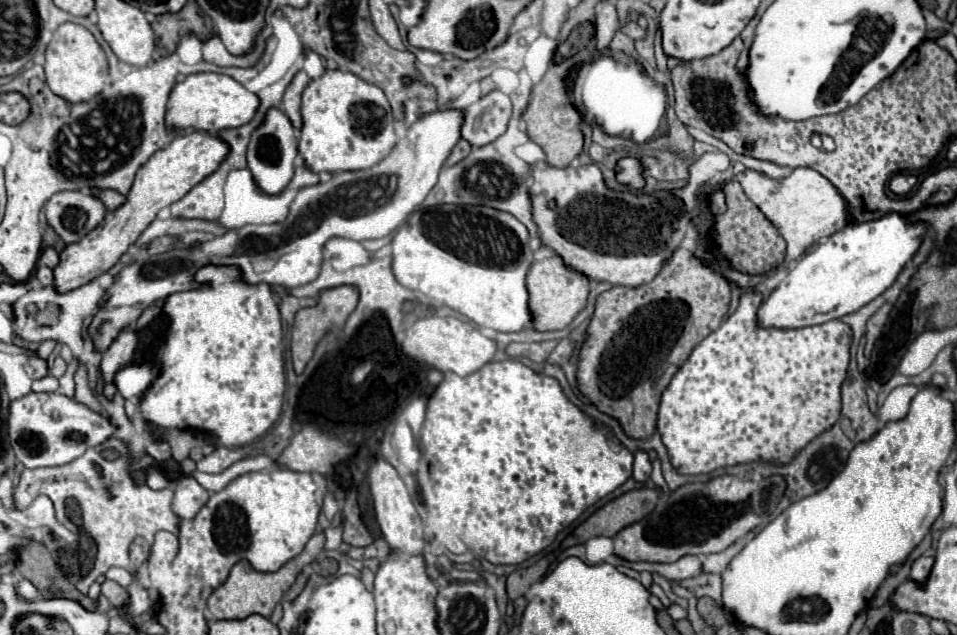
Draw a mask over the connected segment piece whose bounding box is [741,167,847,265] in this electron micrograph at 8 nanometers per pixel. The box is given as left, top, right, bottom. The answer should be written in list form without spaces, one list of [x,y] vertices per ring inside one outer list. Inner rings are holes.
[[[799,167],[781,181],[767,179],[765,175],[747,169],[741,173],[741,185],[747,197],[761,209],[761,213],[779,229],[779,233],[787,241],[785,265],[801,257],[819,239],[833,235],[833,231],[841,231],[841,227],[845,227],[847,223],[845,199],[815,169]]]

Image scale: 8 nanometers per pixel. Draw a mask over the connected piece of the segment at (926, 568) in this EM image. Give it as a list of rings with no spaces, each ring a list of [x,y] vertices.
[[[919,557],[919,559],[915,559],[915,563],[911,567],[911,579],[923,583],[927,579],[931,567],[933,567],[933,557]]]

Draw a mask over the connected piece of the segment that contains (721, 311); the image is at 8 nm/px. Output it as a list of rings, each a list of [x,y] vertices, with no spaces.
[[[677,249],[661,267],[657,277],[641,287],[611,287],[595,301],[595,311],[587,327],[587,339],[579,351],[577,387],[601,411],[617,419],[631,439],[647,439],[657,431],[657,409],[663,393],[677,369],[691,355],[693,347],[713,333],[729,309],[731,285],[713,269],[701,265],[687,249]]]

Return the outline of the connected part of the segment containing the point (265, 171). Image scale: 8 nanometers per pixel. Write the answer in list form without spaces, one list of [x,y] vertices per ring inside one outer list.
[[[271,107],[257,131],[253,131],[247,149],[247,167],[253,173],[255,183],[269,195],[281,193],[293,177],[293,161],[297,157],[297,131],[289,117],[279,107]]]

